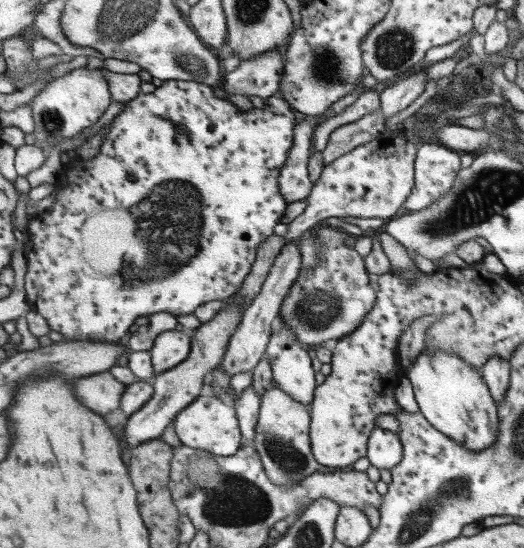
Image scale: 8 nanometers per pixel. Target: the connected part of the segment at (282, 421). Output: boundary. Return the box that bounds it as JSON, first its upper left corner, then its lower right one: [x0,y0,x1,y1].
[254,386,321,485]

